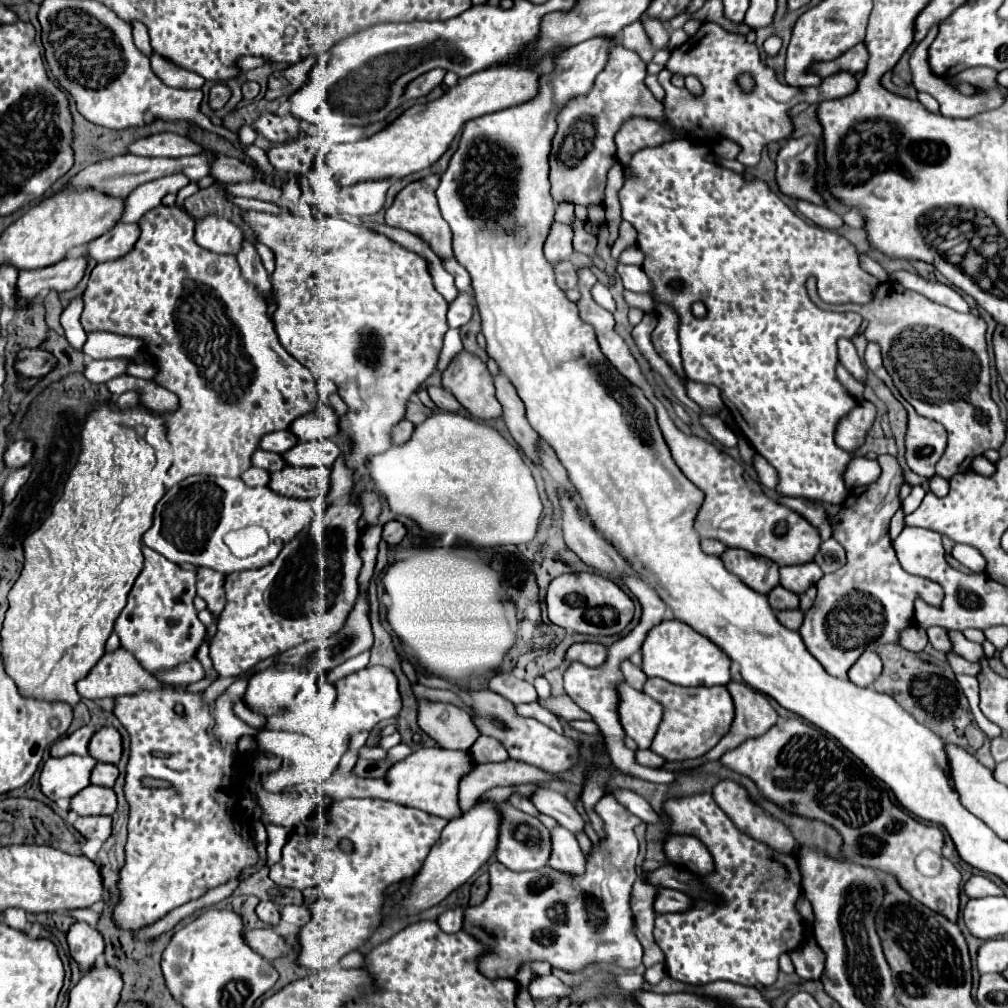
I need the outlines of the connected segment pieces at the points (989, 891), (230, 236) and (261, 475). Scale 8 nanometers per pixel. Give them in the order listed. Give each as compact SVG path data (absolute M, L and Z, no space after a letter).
M974 875L970 881L966 881L964 885L968 897L988 897L988 895L1004 895L1004 889L998 887L994 881L990 881L988 877L984 875Z
M212 215L196 223L194 241L206 251L214 251L220 255L236 255L242 247L244 233L240 227L226 221L224 217Z
M250 467L248 471L244 471L244 473L242 473L242 481L244 481L246 485L250 485L250 487L268 485L270 475L272 475L272 473L268 473L268 471L260 469L260 467Z

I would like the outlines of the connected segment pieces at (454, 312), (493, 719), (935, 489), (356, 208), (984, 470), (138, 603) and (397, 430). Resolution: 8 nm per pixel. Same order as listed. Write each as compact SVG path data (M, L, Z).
M460 293L456 297L456 301L450 303L448 309L448 323L452 329L458 329L462 325L466 325L472 317L472 303L470 303L470 295L468 293Z
M482 689L482 691L468 691L468 697L470 697L470 707L472 707L472 721L478 727L478 731L482 735L498 739L506 747L512 759L530 763L548 773L566 771L576 763L578 749L572 739L554 733L550 727L542 725L536 719L516 715L514 703L508 703L508 699L504 699L502 695L496 695L490 689Z
M934 475L934 477L929 480L929 489L936 497L946 497L949 493L950 486L946 479L940 479L938 475Z
M370 181L370 183L356 183L352 187L340 189L338 209L340 213L352 217L374 215L384 207L388 187L390 181Z
M980 455L974 458L971 468L979 474L990 476L992 475L992 471L996 469L996 465L994 465L994 463L990 463L984 455Z
M146 545L142 547L142 553L144 567L128 595L128 611L122 611L114 623L114 633L120 637L120 645L124 645L134 659L148 673L156 675L156 671L188 663L188 659L198 653L206 629L192 603L196 595L196 571L178 567Z
M404 419L400 425L394 427L394 437L392 437L392 441L394 441L396 445L402 445L402 443L406 443L406 441L412 437L412 431L414 431L414 425Z

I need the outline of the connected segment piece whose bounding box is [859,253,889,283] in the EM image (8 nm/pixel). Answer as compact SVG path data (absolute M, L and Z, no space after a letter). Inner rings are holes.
M860 253L859 260L861 267L872 276L874 276L880 283L888 280L888 273L882 268L879 263L874 261L867 254Z

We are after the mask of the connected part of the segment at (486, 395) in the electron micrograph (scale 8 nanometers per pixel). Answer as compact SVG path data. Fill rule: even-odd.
M460 351L452 359L450 367L442 373L442 387L448 389L476 419L494 419L502 415L502 407L494 397L492 375L472 353Z

